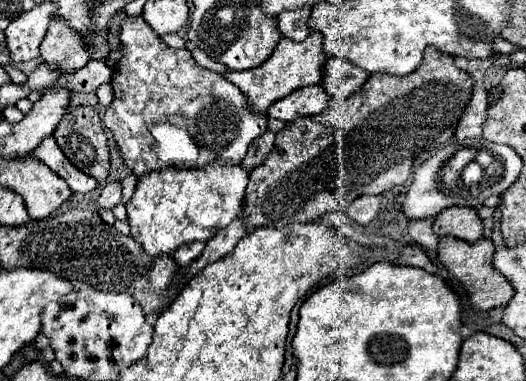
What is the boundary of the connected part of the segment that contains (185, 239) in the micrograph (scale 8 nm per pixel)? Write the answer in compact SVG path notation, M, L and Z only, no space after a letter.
M216 160L208 164L206 168L190 168L190 170L166 168L166 170L156 170L156 172L138 176L136 192L126 204L128 224L132 228L130 236L152 256L172 254L176 252L176 248L194 240L206 242L216 234L216 230L224 228L228 222L232 222L238 216L238 212L242 210L246 184L248 184L248 174L238 164L224 162L224 160Z

